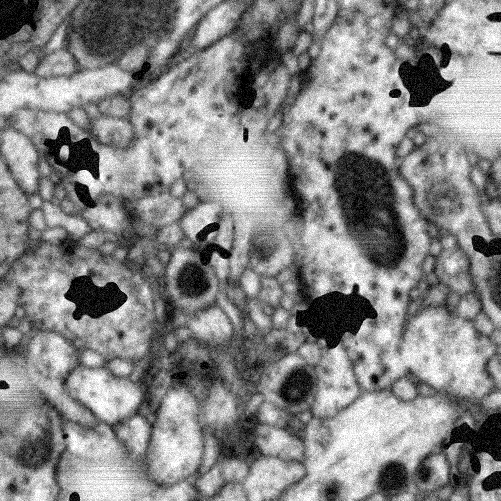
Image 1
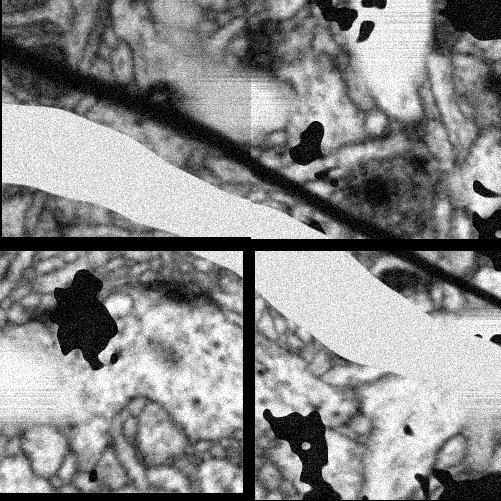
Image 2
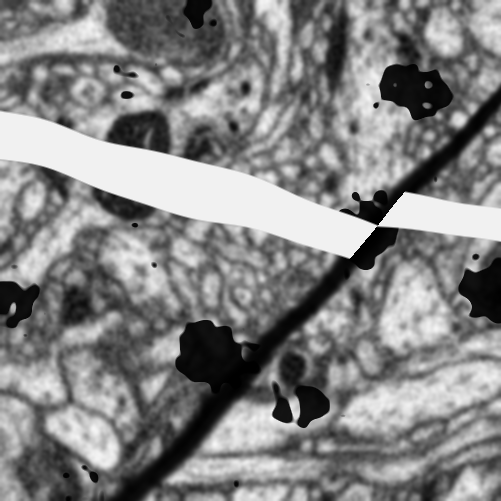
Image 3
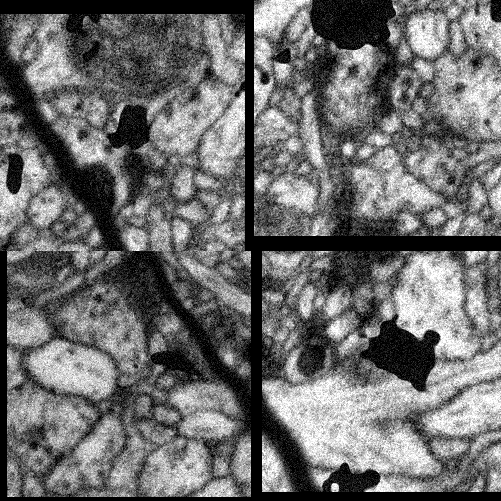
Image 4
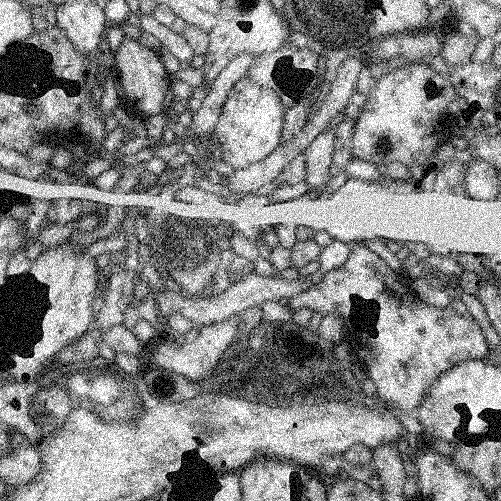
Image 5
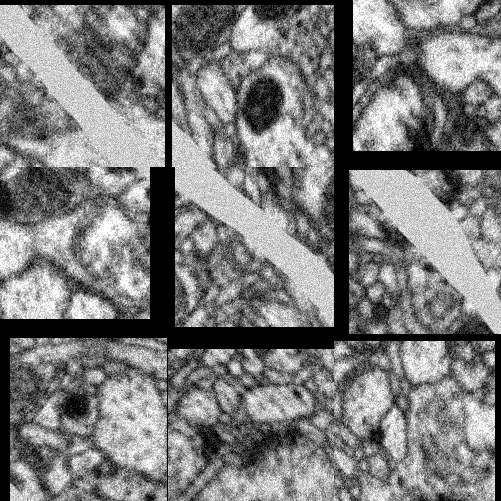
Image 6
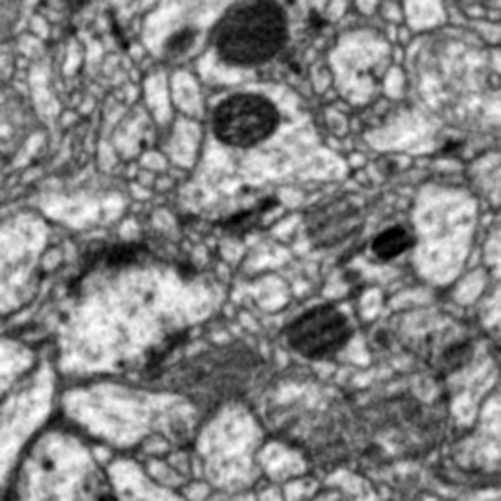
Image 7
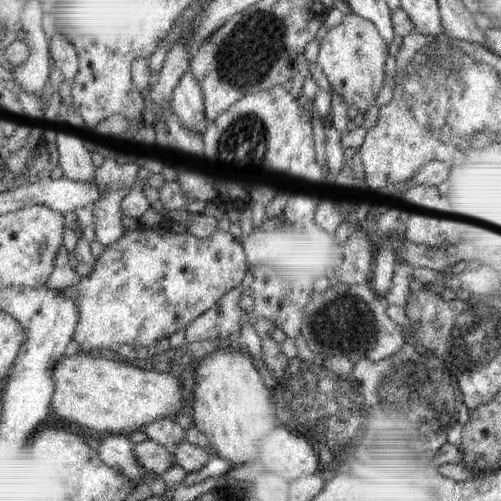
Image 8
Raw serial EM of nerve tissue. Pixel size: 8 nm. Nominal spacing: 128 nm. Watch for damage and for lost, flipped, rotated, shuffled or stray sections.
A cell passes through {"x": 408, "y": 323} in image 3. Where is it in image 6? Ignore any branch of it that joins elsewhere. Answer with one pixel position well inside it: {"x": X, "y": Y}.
{"x": 132, "y": 427}

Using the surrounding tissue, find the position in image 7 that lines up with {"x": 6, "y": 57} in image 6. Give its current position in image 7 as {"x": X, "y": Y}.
{"x": 338, "y": 385}

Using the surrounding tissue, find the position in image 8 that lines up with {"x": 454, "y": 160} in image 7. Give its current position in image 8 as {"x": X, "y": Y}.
{"x": 435, "y": 182}

